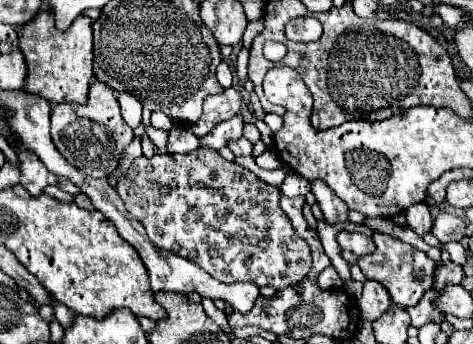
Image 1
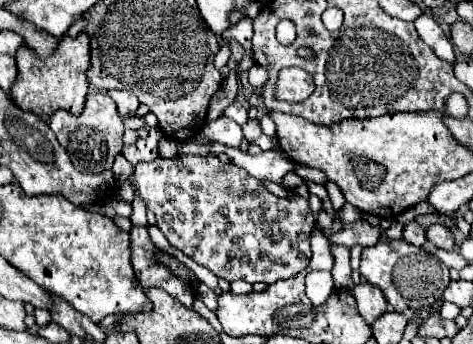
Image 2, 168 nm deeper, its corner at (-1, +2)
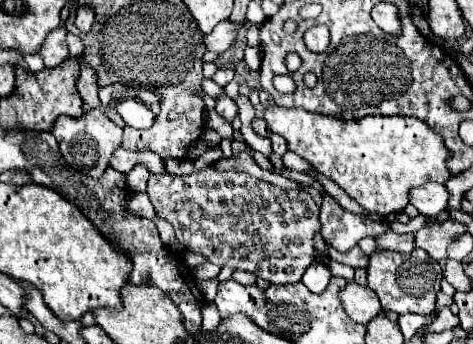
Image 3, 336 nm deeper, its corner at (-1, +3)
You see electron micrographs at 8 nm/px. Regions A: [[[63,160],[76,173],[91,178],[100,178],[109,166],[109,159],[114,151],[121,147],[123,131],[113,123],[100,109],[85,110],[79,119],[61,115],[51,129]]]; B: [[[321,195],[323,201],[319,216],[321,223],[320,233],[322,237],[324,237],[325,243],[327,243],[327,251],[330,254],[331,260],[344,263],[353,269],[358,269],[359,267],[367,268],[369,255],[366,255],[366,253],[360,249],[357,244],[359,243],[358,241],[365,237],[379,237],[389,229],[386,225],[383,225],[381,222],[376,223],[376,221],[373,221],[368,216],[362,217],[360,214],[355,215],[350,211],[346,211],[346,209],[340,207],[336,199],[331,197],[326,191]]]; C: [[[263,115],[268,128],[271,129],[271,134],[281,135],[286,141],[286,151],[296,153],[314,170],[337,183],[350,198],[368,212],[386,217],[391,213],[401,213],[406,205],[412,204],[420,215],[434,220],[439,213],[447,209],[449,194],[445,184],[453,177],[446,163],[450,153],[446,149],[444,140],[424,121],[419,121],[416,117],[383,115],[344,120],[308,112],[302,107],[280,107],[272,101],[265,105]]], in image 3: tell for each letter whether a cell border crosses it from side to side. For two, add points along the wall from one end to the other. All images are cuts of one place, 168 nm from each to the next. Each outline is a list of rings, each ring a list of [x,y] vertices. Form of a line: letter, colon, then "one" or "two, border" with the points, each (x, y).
A: one
B: two, border (357, 244), (343, 252), (329, 244), (327, 245)
C: two, border (444, 184), (429, 181), (414, 186), (408, 192), (409, 203)

